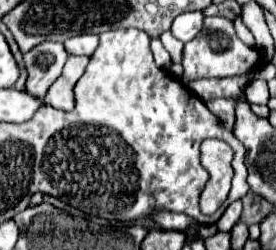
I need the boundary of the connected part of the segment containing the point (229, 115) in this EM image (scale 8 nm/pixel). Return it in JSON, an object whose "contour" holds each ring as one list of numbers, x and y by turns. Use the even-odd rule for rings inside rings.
{"contour":[[215,98,215,100,209,100,207,102,207,108,211,108,211,112,221,120,223,128,233,132,233,124,235,124,235,100,231,98]]}

